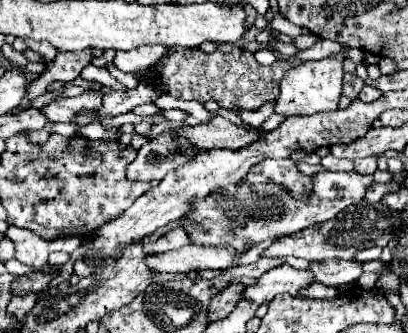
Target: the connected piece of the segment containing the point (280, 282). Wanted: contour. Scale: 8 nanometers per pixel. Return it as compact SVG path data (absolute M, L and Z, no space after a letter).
M280 265L258 277L258 281L252 287L244 287L242 299L262 305L270 303L280 293L298 295L298 291L308 287L310 283L310 271L298 271L290 265Z

